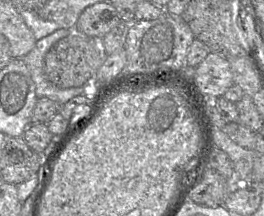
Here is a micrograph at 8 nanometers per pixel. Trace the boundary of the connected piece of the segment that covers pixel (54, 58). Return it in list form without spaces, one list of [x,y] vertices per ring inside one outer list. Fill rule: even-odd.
[[[72,31],[57,41],[46,53],[43,62],[44,77],[60,89],[86,87],[95,79],[95,74],[107,58],[103,38],[87,37]]]

